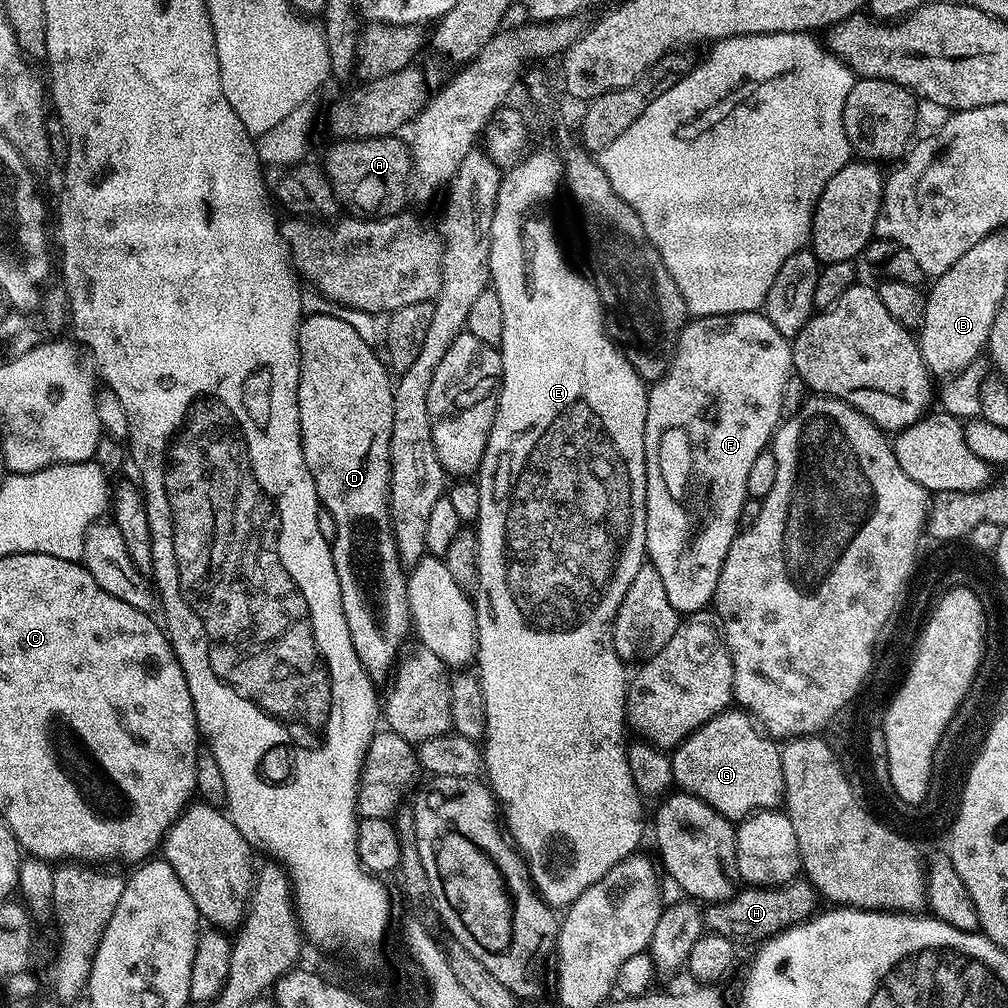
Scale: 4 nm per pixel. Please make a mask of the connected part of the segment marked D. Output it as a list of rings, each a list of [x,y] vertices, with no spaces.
[[[328,312],[305,315],[296,327],[296,341],[300,351],[298,418],[302,450],[306,466],[314,478],[316,497],[337,526],[336,537],[330,543],[338,586],[342,590],[342,610],[350,630],[350,642],[354,642],[354,654],[358,654],[358,662],[362,662],[372,683],[380,686],[397,667],[396,655],[414,628],[408,605],[408,577],[400,559],[400,549],[396,547],[396,532],[392,528],[392,509],[388,499],[394,380],[385,361],[381,357],[380,361],[375,350],[368,345],[367,338],[350,321],[340,316],[331,316]]]

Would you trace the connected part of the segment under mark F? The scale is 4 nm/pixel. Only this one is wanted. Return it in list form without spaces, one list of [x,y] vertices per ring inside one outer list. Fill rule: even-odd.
[[[735,312],[734,314],[726,314],[725,316],[698,316],[689,319],[685,326],[679,332],[676,339],[672,359],[668,362],[668,368],[665,369],[663,375],[648,388],[648,405],[646,406],[646,434],[644,435],[644,457],[646,458],[646,556],[650,563],[658,570],[658,578],[662,578],[662,586],[666,590],[666,598],[670,598],[670,606],[674,606],[674,610],[681,614],[700,614],[705,611],[704,607],[713,603],[716,586],[718,584],[718,574],[722,570],[722,562],[726,558],[726,554],[730,550],[732,540],[736,537],[740,528],[740,515],[742,514],[742,506],[744,501],[749,499],[746,490],[746,478],[750,474],[750,465],[754,463],[754,458],[758,458],[758,454],[765,451],[769,447],[770,441],[773,439],[774,433],[780,427],[782,419],[780,411],[782,410],[783,391],[786,389],[787,380],[794,375],[792,367],[792,345],[789,337],[778,334],[778,330],[774,330],[774,326],[760,312]]]

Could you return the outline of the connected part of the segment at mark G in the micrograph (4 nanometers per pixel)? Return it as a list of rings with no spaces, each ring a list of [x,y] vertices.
[[[743,710],[719,712],[710,722],[694,730],[671,753],[674,784],[681,792],[688,792],[696,800],[708,804],[727,820],[747,820],[754,812],[776,810],[785,803],[784,775],[780,761],[781,749],[775,739],[762,734],[751,716]]]

